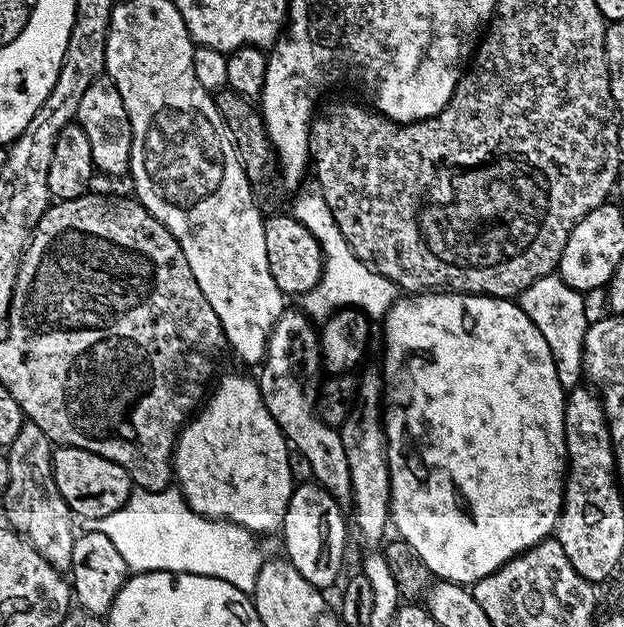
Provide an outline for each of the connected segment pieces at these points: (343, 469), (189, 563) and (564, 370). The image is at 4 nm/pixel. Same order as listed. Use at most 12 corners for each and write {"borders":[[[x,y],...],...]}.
{"borders":[[[285,309],[258,383],[312,480],[351,505],[342,438],[318,411],[319,333]],[[133,491],[95,521],[133,573],[256,591],[257,533],[183,492]],[[557,273],[518,297],[550,348],[558,382],[581,383],[585,295]]]}

